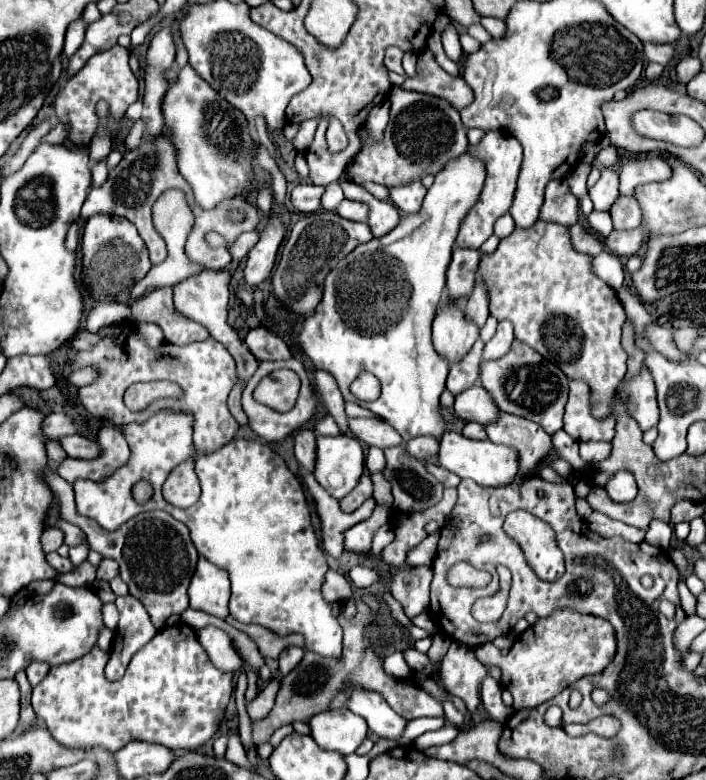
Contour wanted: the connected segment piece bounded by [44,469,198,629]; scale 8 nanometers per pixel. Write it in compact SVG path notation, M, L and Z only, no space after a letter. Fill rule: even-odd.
M46 469L44 483L52 489L60 517L72 525L78 525L86 533L86 541L92 551L98 551L102 557L114 559L120 565L120 577L128 585L130 595L142 601L148 615L152 617L152 623L156 629L166 627L166 619L174 613L182 615L188 609L188 585L196 571L198 553L190 541L188 527L166 511L146 511L132 521L126 521L120 531L108 533L96 525L96 521L80 515L74 505L74 491L68 481L64 481L58 473Z

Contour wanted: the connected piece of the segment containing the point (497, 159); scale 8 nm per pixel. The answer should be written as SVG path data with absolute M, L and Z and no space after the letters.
M488 131L480 143L470 147L470 151L472 151L472 157L476 157L484 163L486 183L480 193L480 199L476 201L476 205L468 211L468 215L460 223L456 245L480 249L480 245L494 233L496 219L506 215L512 201L514 201L514 191L516 191L516 183L518 183L520 163L522 163L522 147L512 135L508 135L504 131Z

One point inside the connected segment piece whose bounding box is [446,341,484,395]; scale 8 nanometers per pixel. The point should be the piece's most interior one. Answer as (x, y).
(463, 374)

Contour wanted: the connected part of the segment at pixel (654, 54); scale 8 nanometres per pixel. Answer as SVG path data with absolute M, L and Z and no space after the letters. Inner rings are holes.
M644 43L644 57L648 61L666 65L674 55L674 45L664 45L664 43Z

